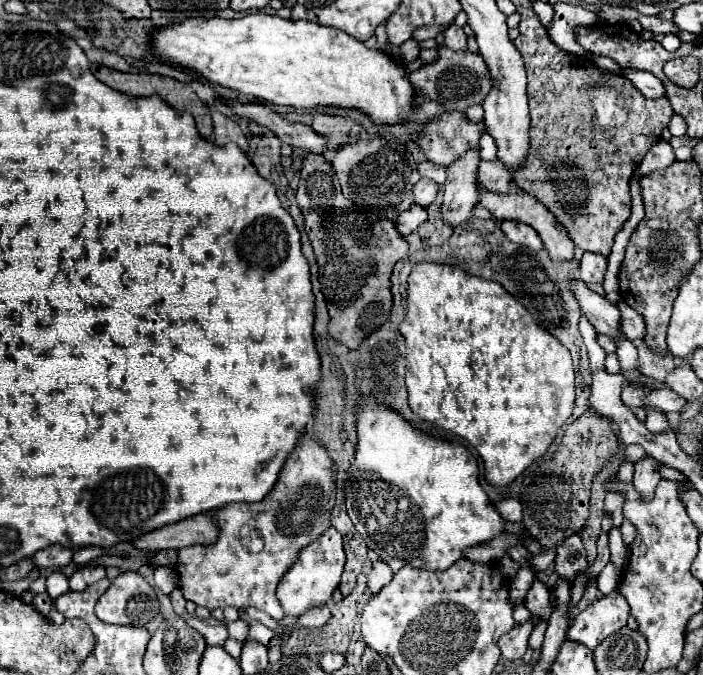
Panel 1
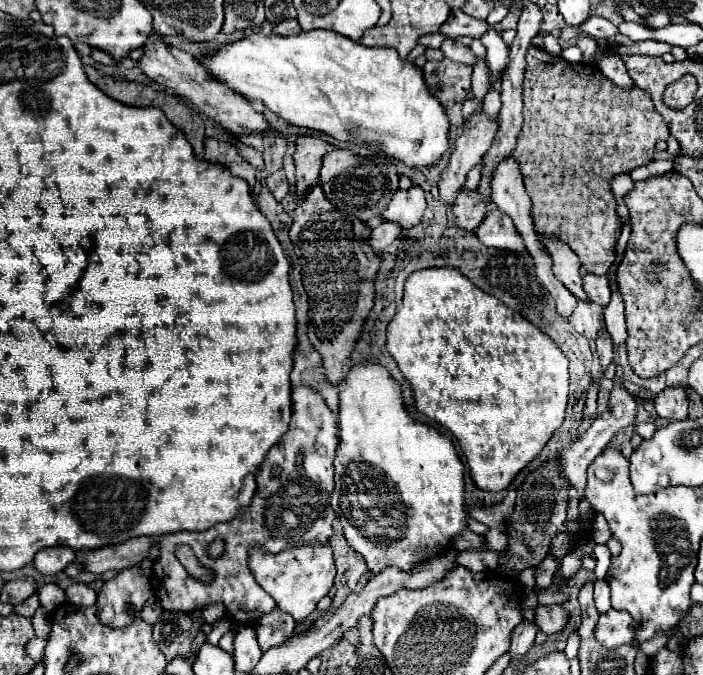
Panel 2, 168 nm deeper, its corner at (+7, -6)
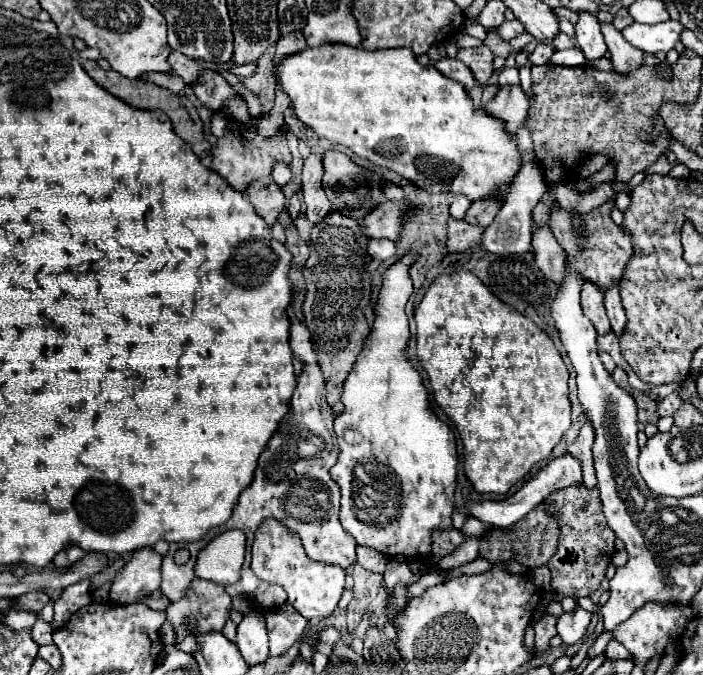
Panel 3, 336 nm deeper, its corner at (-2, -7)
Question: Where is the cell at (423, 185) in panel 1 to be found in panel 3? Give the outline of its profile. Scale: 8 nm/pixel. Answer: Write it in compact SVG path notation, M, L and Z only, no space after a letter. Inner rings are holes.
M384 202L362 218L362 232L368 238L396 240L402 230L404 214L410 214L406 202Z

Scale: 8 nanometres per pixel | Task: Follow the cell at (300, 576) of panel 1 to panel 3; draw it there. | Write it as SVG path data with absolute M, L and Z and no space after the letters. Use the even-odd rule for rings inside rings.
M266 518L256 530L256 538L252 544L252 572L260 580L282 584L288 594L288 602L306 620L312 620L312 618L322 620L336 610L344 590L344 576L346 576L346 572L334 564L308 560L302 548L302 542L296 540L294 534L286 530L286 524L282 524L276 518Z

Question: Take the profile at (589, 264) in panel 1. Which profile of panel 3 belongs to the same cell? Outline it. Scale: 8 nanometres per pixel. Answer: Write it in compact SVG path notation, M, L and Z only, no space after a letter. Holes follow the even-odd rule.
M618 286L610 288L610 292L604 292L604 306L608 312L608 318L612 322L612 332L620 338L626 332L626 312L622 308L620 302L620 294L618 294Z

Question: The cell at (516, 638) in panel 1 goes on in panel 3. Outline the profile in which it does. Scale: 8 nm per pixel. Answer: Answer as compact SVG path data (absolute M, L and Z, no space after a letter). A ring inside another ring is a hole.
M542 616L536 624L534 624L534 632L536 632L536 650L542 652L548 648L550 640L558 634L556 632L556 616Z

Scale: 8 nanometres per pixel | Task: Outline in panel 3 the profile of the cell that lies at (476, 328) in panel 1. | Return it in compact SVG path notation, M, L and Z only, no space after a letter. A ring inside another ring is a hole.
M456 272L450 276L440 276L434 280L434 284L428 288L426 296L422 298L420 306L414 312L414 320L416 320L416 344L418 344L418 358L422 368L428 372L430 378L430 386L434 390L434 398L438 402L438 406L444 410L444 414L456 424L462 444L464 444L464 472L470 480L470 484L474 486L476 492L486 492L486 494L506 494L510 490L510 486L514 486L518 480L522 480L530 468L540 462L546 460L552 452L552 448L560 442L560 438L564 436L564 432L570 428L570 400L568 400L568 368L562 362L562 356L558 354L554 342L546 336L546 332L542 332L530 318L522 316L520 312L516 312L514 308L510 308L508 304L504 304L502 300L498 300L482 282L480 278L476 278L472 272Z

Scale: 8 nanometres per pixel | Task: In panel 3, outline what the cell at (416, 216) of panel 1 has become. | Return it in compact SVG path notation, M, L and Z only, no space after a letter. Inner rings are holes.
M370 240L368 242L368 254L374 258L374 260L388 260L392 258L396 252L396 244L392 240Z

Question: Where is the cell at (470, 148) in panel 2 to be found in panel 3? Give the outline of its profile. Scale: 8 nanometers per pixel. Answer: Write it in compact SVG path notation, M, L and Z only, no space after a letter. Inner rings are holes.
M500 86L496 96L484 104L484 110L490 116L504 120L506 130L510 130L512 134L516 134L524 126L528 108L528 96L520 86Z

